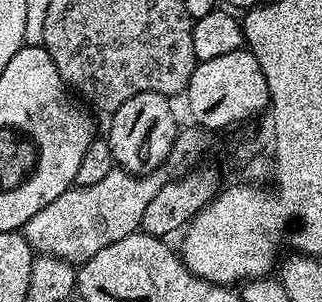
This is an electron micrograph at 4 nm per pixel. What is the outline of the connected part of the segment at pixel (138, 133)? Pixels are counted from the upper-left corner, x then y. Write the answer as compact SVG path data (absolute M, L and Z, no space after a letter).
M135 94L135 98L127 98L119 110L111 113L110 120L113 121L109 124L107 139L113 163L120 171L133 176L147 176L158 171L168 161L179 131L177 116L169 104L172 104L170 97L163 94Z

